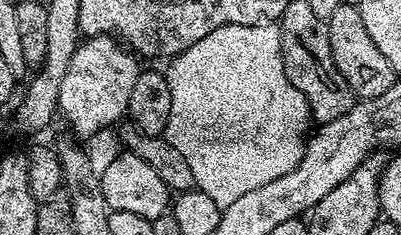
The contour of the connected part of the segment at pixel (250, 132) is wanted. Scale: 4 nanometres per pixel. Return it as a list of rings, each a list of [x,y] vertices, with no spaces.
[[[226,24],[213,34],[205,34],[201,42],[193,42],[189,50],[174,57],[165,68],[169,94],[173,94],[173,110],[167,123],[165,139],[193,173],[195,188],[209,194],[219,208],[225,209],[241,194],[289,174],[301,162],[303,148],[307,145],[311,112],[305,98],[285,74],[283,43],[275,24],[237,26]]]

